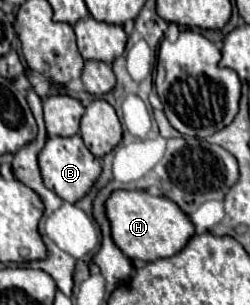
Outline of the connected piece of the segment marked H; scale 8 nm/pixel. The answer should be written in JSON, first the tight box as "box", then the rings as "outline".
{"box":[107,191,195,263],"outline":[[[115,191],[107,201],[107,217],[111,221],[115,245],[129,259],[145,263],[177,255],[195,235],[191,219],[181,211],[177,203],[167,197],[155,197],[147,191]]]}

